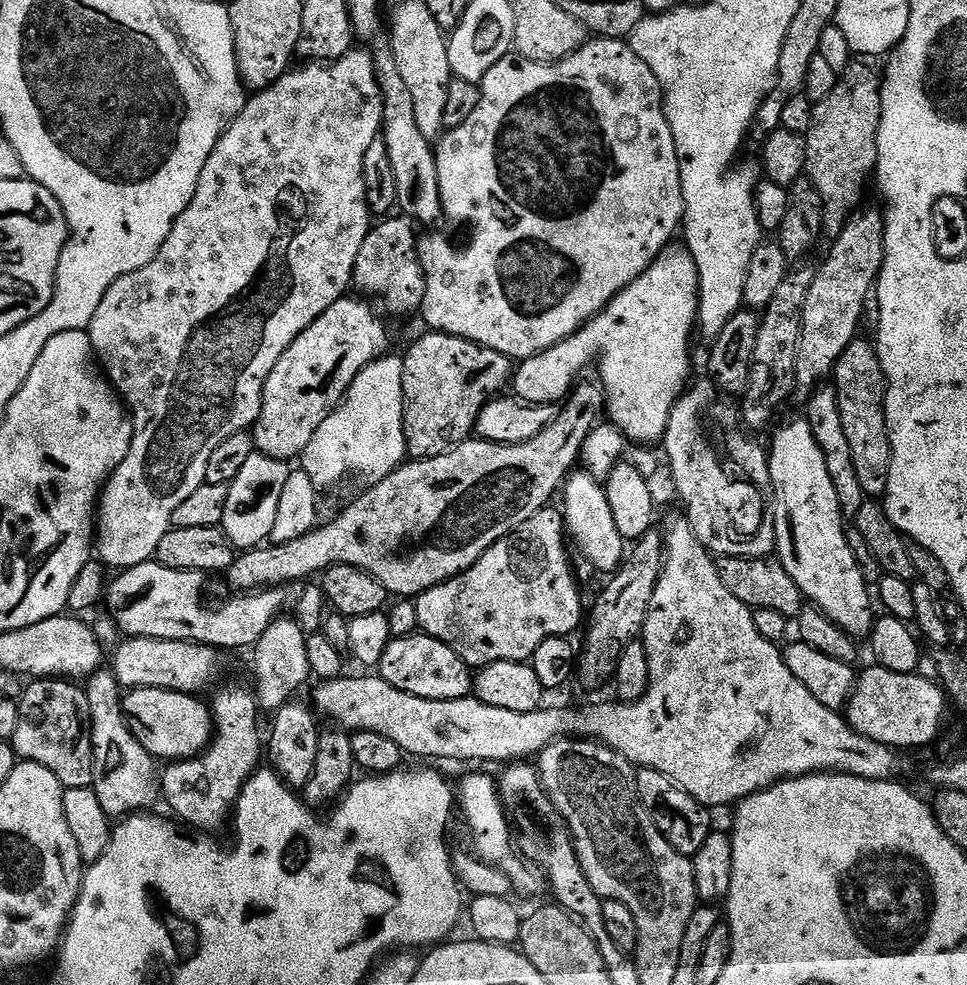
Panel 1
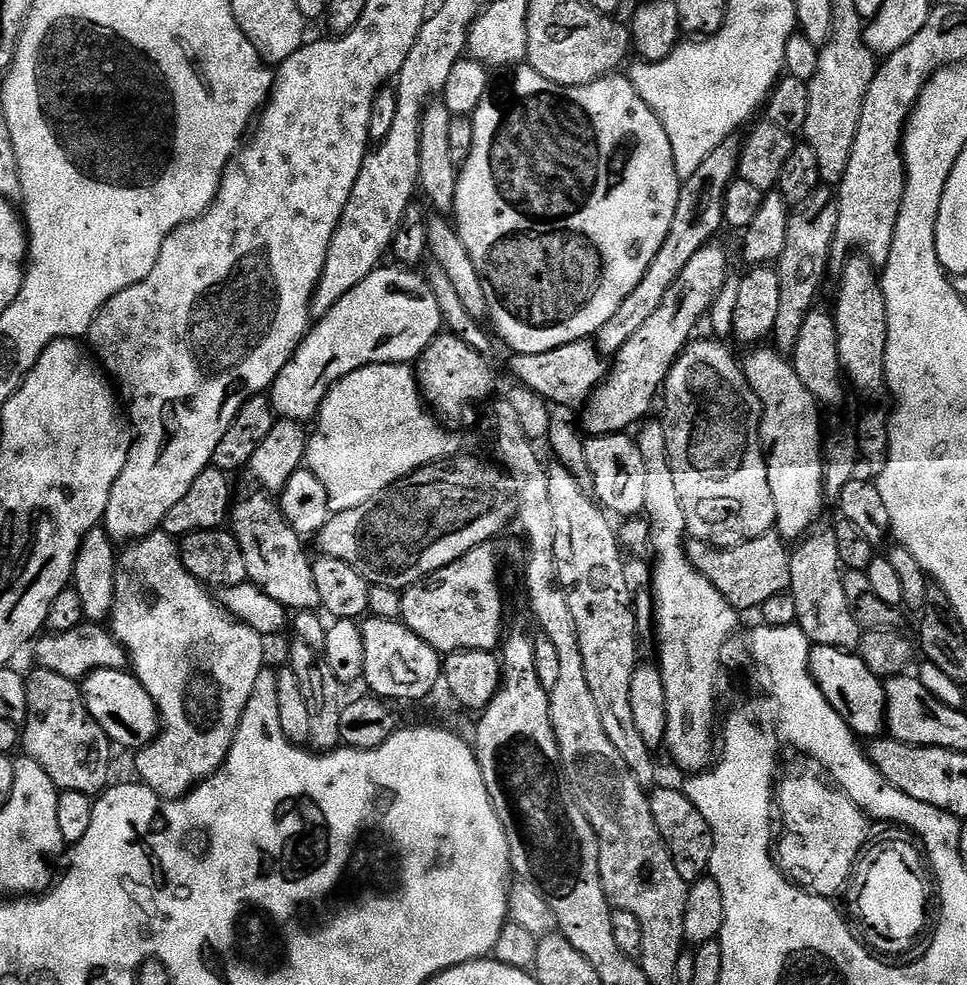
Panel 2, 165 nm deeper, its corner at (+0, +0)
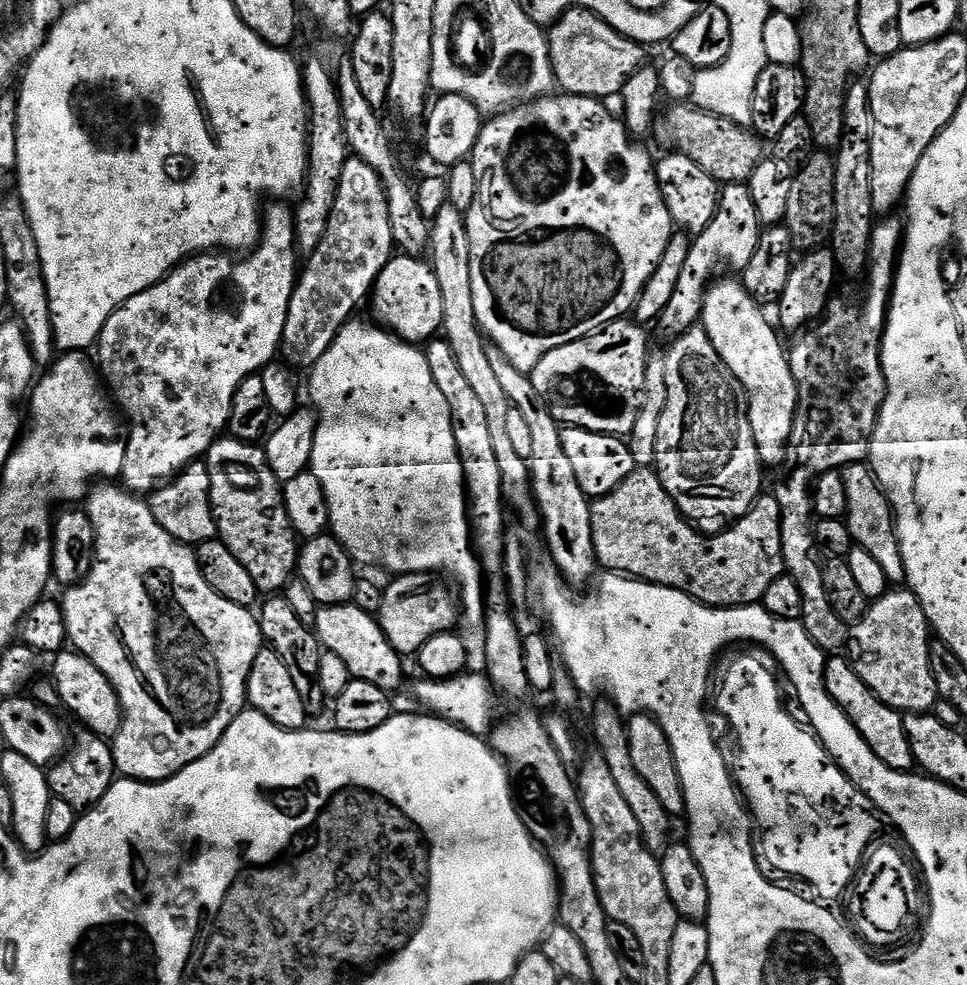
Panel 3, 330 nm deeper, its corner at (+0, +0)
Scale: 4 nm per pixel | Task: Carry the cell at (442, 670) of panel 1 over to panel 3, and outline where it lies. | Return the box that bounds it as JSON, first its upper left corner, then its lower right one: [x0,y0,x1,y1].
[314,602,405,694]

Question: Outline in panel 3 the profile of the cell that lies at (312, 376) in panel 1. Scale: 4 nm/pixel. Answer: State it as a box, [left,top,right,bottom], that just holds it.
[371,255,442,345]

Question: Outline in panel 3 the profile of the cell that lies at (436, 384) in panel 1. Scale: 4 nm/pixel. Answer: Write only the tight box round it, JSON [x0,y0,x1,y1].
[531,318,648,438]

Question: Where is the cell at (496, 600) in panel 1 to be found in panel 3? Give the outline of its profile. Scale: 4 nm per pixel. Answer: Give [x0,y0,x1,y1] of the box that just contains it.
[378,572,462,657]

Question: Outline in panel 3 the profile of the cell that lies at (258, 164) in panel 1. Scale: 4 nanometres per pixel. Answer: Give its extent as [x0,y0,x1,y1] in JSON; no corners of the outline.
[98,202,298,494]

